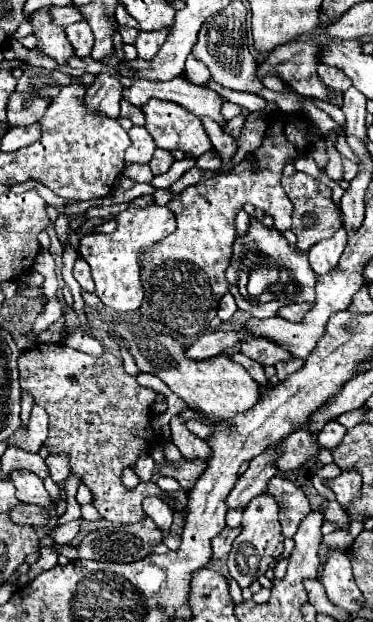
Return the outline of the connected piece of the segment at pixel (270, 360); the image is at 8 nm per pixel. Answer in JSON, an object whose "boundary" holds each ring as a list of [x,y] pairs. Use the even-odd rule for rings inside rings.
{"boundary":[[[247,337],[247,341],[241,343],[241,353],[261,365],[275,365],[277,361],[291,357],[291,353],[287,353],[273,341],[267,341],[261,337]]]}

